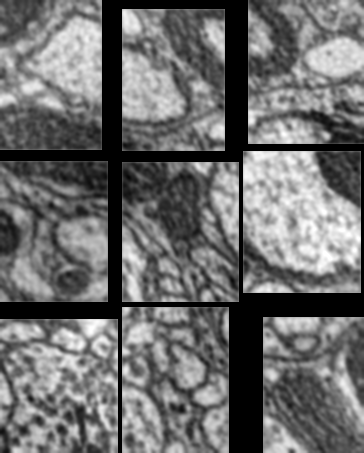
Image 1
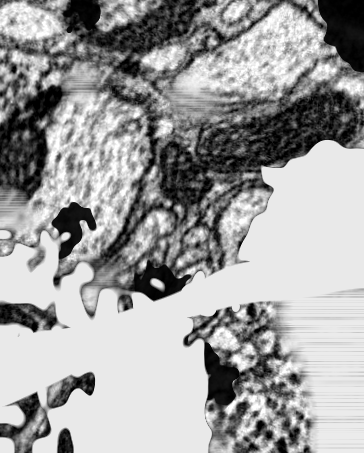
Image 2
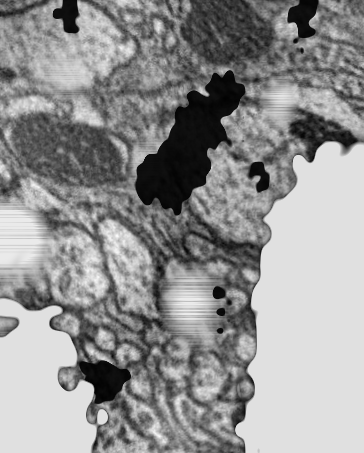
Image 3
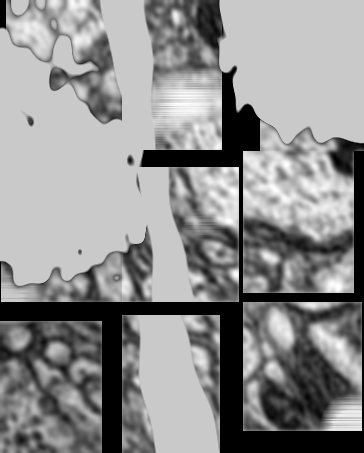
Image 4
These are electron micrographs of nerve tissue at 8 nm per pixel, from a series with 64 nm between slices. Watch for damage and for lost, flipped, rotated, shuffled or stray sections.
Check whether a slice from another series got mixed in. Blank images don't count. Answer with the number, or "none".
none

